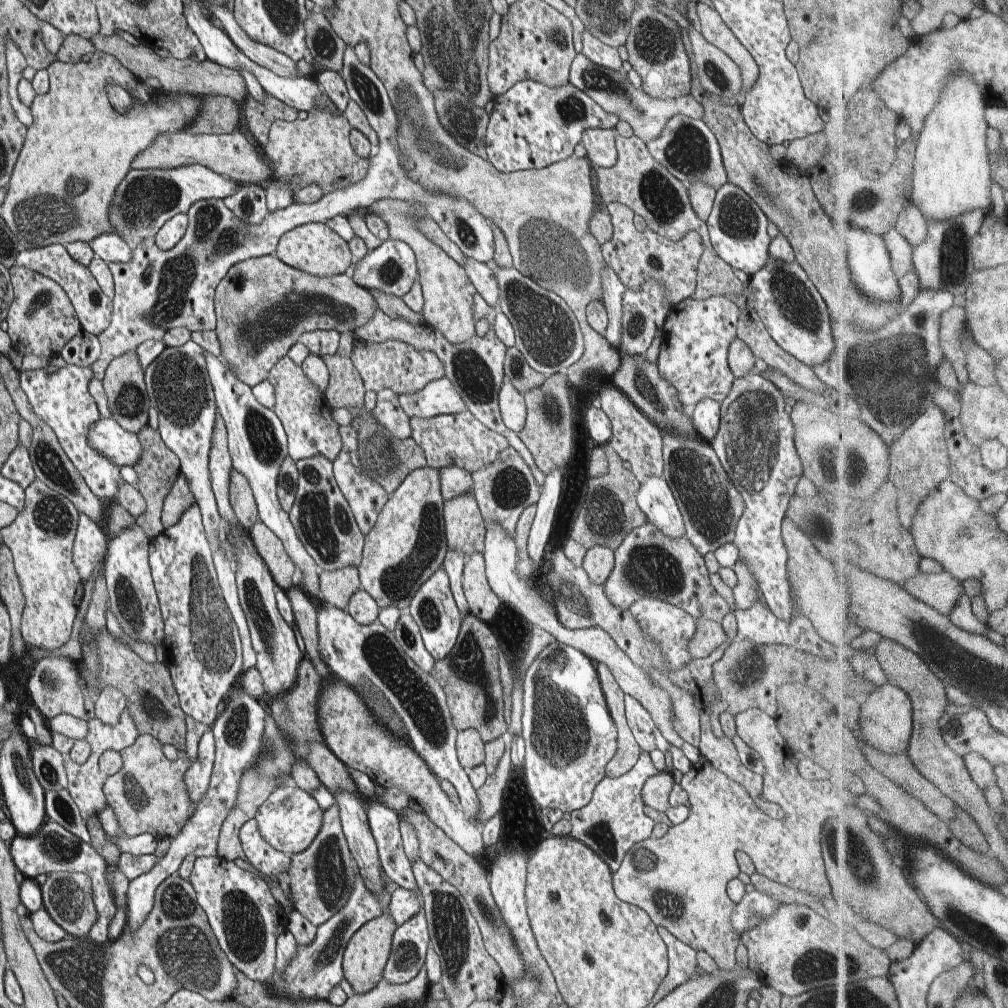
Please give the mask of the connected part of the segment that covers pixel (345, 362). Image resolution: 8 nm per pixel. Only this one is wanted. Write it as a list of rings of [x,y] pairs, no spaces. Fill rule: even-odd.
[[[342,333],[337,351],[322,357],[329,370],[324,396],[332,409],[362,409],[365,405],[367,390],[351,359],[353,341],[352,333]]]

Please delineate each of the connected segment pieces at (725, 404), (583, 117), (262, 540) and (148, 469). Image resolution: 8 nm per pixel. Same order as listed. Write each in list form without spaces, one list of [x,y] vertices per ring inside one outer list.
[[[755,371],[742,378],[735,378],[728,396],[720,402],[719,431],[709,443],[745,500],[745,509],[736,525],[733,540],[739,550],[739,560],[742,559],[753,572],[768,608],[779,619],[790,621],[793,614],[793,596],[787,578],[788,555],[781,535],[781,524],[787,516],[790,499],[795,495],[796,484],[803,476],[803,464],[795,447],[795,428],[791,416],[784,409],[785,399],[772,381],[757,375]]]
[[[525,80],[492,101],[485,152],[490,164],[506,175],[524,169],[543,169],[563,161],[573,155],[585,130],[615,128],[620,121],[619,116],[606,112],[572,83],[550,88],[538,81]]]
[[[260,518],[251,529],[247,530],[247,533],[257,553],[269,568],[277,588],[285,591],[291,589],[297,568],[288,556],[282,541]]]
[[[146,425],[137,434],[137,437],[141,444],[141,453],[139,459],[132,466],[137,474],[137,482],[134,486],[144,497],[145,509],[135,518],[135,522],[153,539],[165,529],[161,521],[163,502],[181,472],[181,462],[176,453],[166,446],[159,431],[153,430],[150,425]]]

